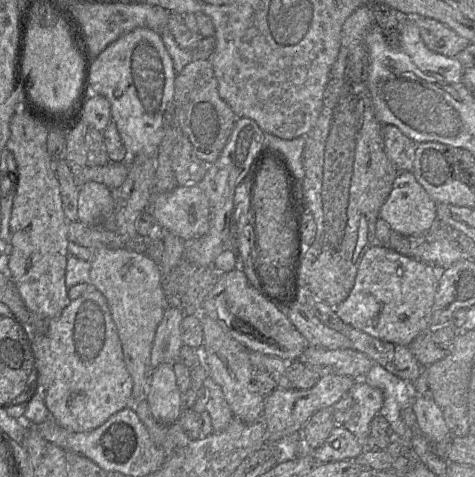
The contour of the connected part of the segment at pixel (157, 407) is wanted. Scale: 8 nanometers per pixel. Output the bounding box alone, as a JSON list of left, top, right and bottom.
[146,363,181,425]

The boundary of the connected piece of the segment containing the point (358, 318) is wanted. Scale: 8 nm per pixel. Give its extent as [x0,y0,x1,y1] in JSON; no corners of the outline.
[334,244,438,346]

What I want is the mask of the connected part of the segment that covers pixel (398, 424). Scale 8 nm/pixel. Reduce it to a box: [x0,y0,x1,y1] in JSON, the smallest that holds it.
[362,363,414,449]

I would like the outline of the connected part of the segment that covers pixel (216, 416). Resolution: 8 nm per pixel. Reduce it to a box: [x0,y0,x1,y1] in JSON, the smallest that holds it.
[197,376,234,432]

